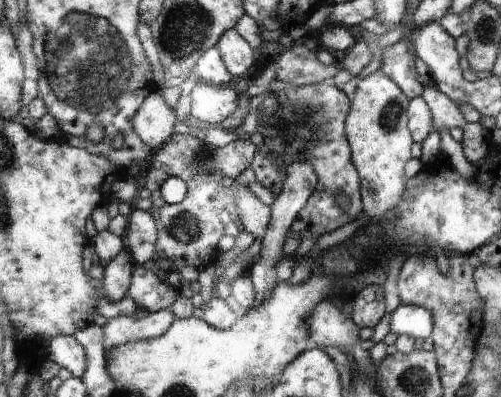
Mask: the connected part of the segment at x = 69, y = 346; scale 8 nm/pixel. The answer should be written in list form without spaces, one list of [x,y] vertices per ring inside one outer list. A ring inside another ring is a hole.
[[[61,334],[54,338],[54,360],[74,376],[84,378],[88,368],[88,350],[76,336]]]

